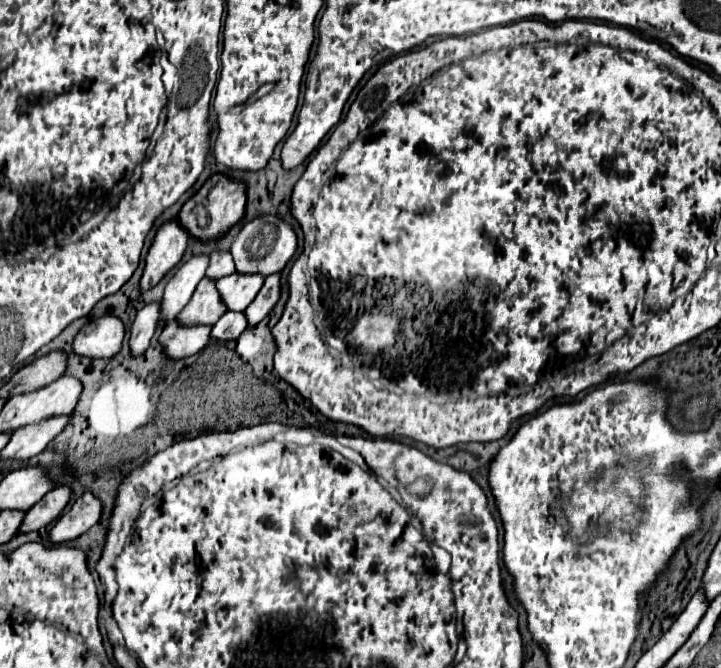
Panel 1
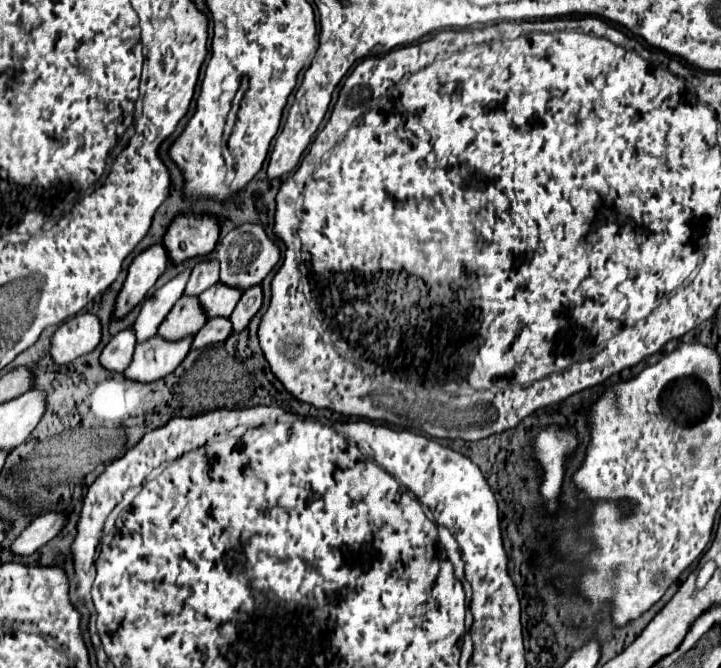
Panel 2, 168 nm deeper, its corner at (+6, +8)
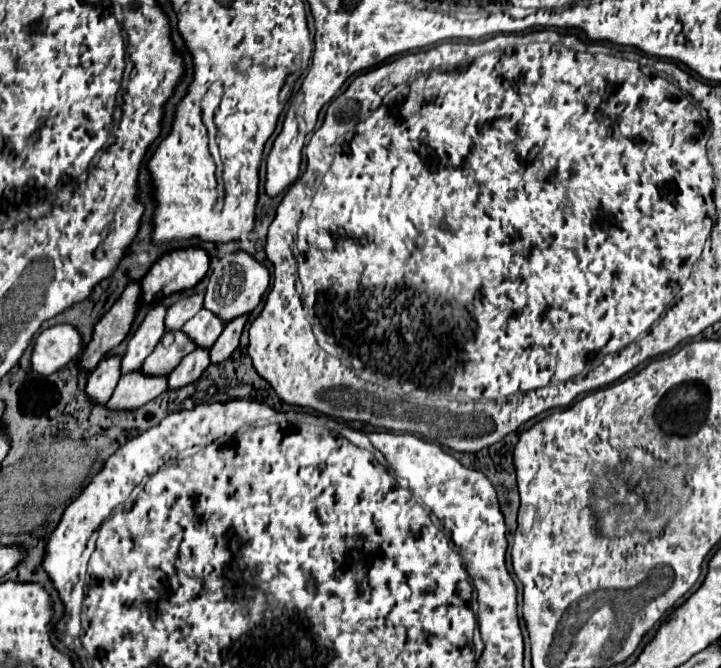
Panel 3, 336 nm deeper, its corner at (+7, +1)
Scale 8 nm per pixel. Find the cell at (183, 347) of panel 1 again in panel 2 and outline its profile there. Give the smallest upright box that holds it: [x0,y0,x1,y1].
[125,334,193,382]

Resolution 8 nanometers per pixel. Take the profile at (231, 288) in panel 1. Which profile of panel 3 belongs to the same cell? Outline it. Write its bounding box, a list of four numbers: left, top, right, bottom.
[184,309,224,349]

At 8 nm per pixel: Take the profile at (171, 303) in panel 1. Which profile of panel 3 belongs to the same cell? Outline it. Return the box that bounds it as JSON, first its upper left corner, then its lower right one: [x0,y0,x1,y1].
[120,305,166,375]

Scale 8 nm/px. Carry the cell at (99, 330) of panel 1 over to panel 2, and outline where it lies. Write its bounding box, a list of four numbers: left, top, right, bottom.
[51,314,101,364]

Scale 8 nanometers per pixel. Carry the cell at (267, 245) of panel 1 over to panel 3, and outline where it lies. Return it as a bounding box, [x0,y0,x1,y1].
[204,251,270,323]

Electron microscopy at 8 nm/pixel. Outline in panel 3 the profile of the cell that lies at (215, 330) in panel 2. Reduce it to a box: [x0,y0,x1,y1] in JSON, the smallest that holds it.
[168,349,210,391]

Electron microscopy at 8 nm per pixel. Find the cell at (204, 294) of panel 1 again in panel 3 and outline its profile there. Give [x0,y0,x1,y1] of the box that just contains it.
[140,331,192,377]

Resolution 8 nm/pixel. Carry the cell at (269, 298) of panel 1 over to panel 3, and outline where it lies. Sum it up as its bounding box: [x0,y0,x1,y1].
[210,317,246,363]

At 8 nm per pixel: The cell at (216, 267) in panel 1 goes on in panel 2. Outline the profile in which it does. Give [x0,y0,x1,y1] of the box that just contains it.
[185,258,219,296]

